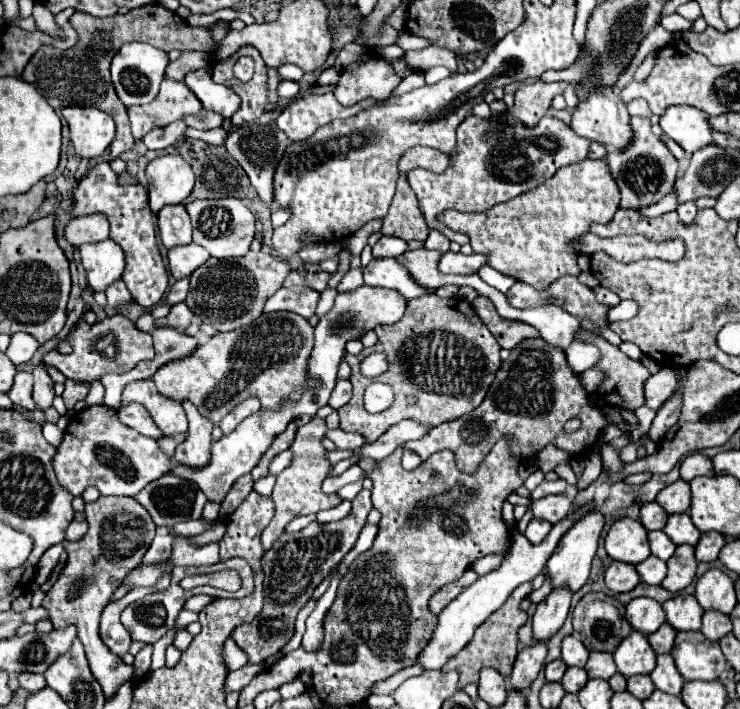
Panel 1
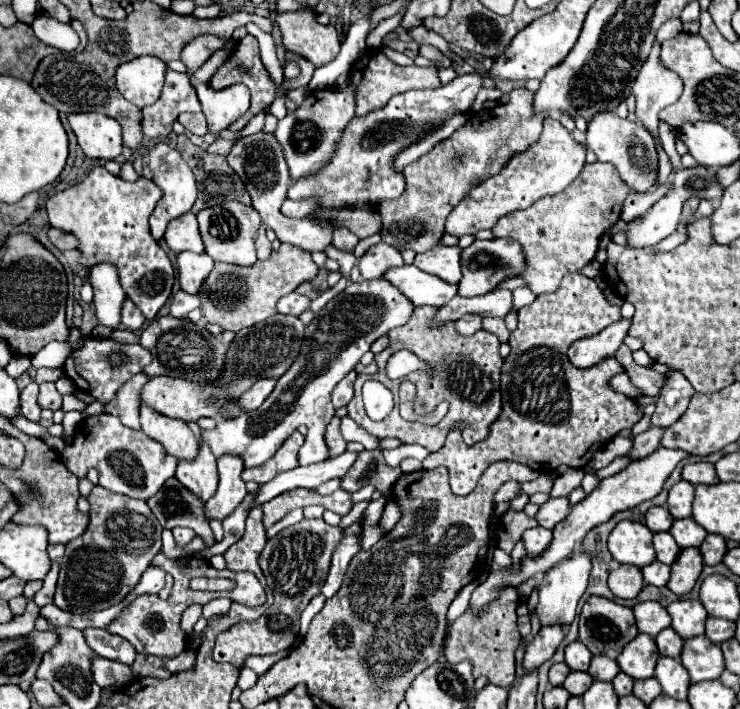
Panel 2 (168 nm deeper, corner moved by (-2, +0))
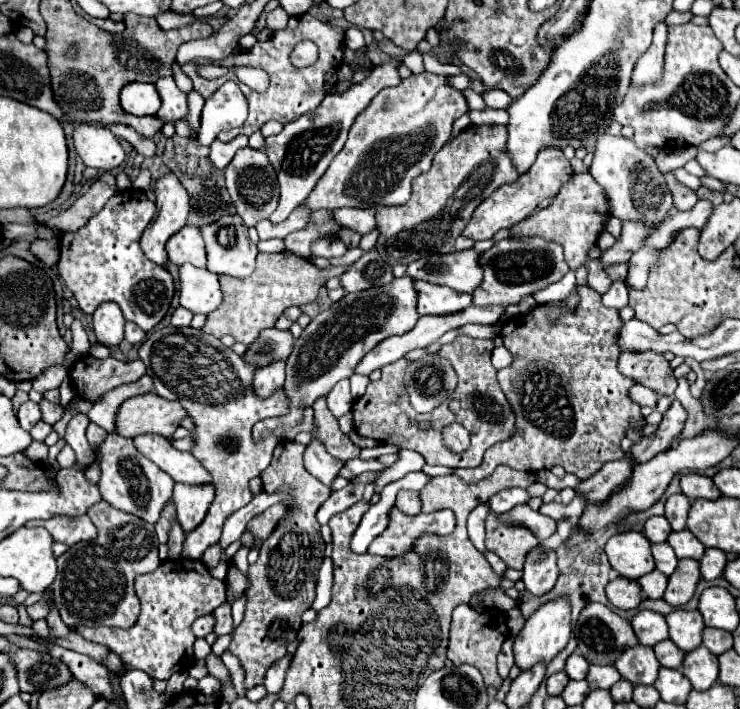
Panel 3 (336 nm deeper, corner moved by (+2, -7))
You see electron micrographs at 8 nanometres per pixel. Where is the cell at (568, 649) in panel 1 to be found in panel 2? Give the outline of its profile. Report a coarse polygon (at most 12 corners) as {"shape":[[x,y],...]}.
{"shape":[[580,640],[566,646],[570,670],[588,670],[592,654]]}

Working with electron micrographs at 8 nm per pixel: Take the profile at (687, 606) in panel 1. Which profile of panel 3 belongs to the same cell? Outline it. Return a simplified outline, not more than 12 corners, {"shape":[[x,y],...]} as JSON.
{"shape":[[700,611],[666,615],[670,639],[682,651],[702,643]]}

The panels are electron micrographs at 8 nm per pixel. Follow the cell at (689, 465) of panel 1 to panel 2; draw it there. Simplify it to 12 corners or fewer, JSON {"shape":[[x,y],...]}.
{"shape":[[690,462],[682,478],[694,486],[718,484],[714,464]]}

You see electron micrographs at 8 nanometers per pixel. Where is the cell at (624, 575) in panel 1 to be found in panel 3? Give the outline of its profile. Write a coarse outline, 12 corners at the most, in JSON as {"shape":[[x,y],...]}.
{"shape":[[616,577],[606,587],[610,603],[634,609],[642,601],[638,581]]}

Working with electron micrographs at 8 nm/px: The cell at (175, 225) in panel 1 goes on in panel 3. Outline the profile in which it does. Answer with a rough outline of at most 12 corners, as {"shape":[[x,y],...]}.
{"shape":[[184,225],[168,239],[174,265],[206,265],[198,227]]}

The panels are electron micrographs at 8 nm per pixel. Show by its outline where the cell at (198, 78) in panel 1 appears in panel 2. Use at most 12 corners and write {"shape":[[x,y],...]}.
{"shape":[[196,84],[208,130],[228,128],[250,108],[244,84]]}

